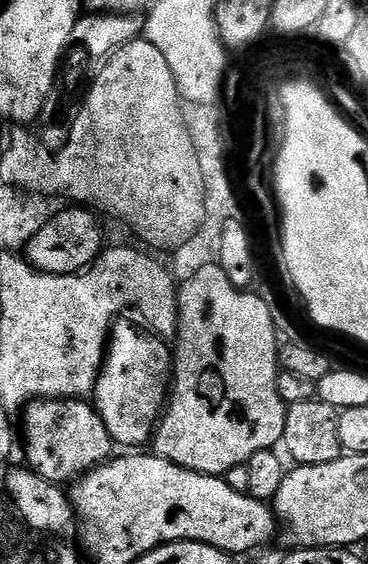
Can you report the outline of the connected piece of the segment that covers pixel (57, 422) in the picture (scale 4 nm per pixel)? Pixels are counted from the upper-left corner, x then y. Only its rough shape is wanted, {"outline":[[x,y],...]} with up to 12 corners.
{"outline":[[88,400],[24,407],[24,464],[73,483],[114,456]]}

